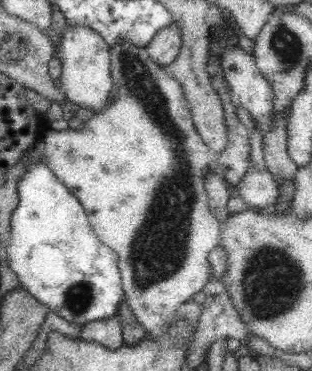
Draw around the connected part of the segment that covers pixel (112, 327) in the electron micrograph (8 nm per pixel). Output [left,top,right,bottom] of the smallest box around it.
[82,305,124,350]

